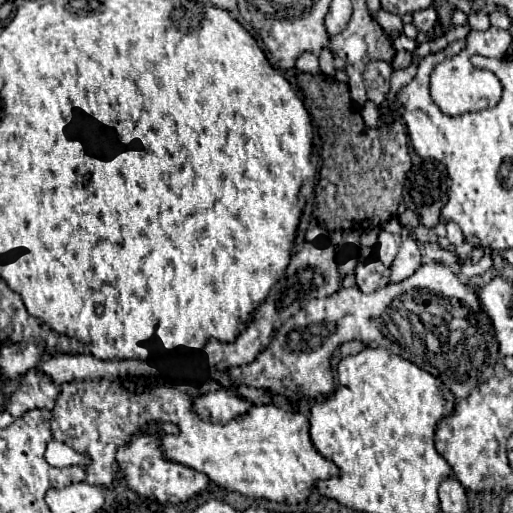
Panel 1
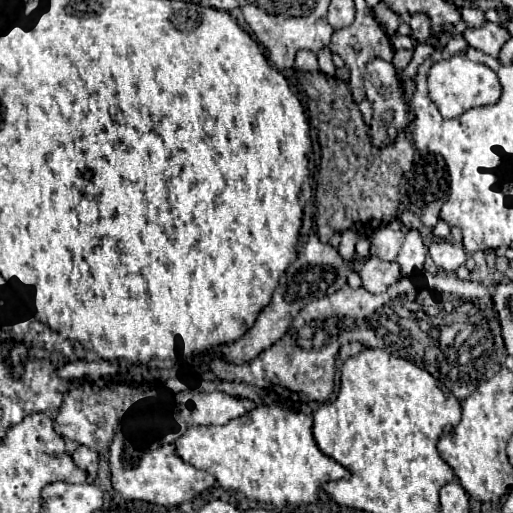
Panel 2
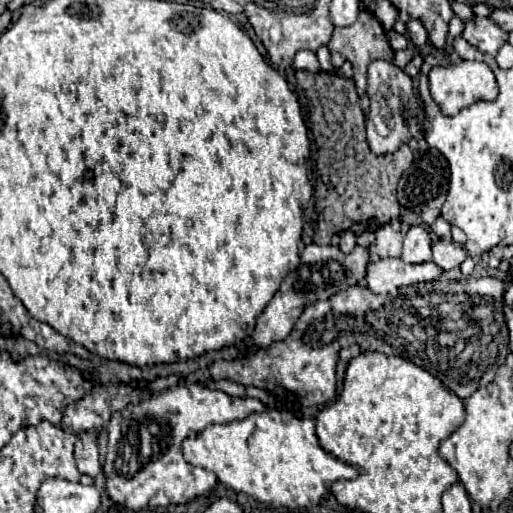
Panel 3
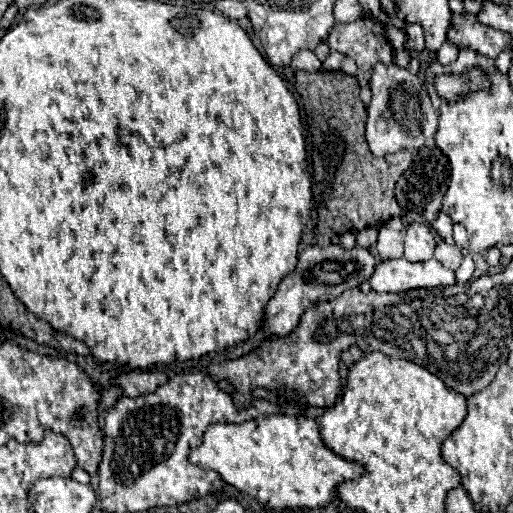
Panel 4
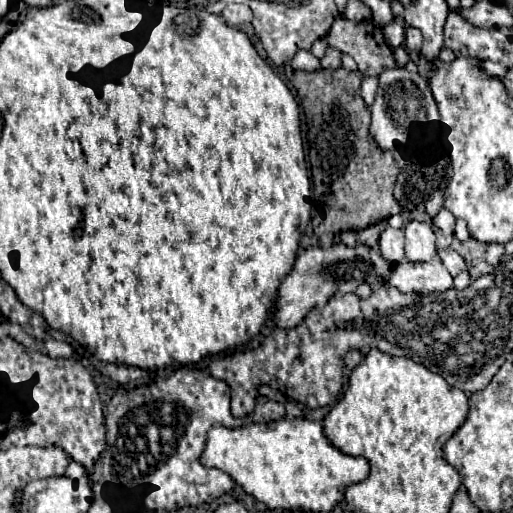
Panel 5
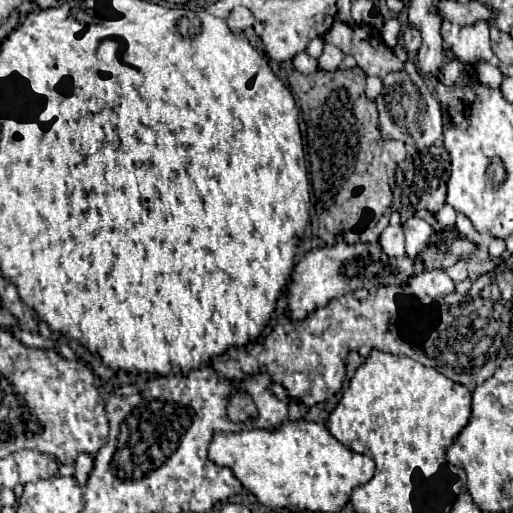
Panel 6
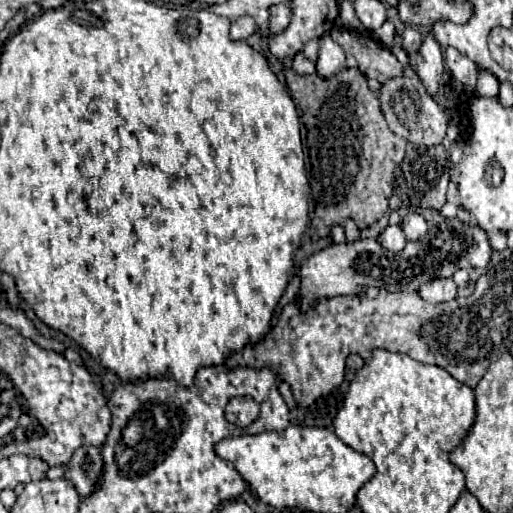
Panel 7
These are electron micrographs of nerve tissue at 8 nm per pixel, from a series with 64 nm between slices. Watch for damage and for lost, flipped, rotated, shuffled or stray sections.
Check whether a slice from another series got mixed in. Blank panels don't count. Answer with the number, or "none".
none

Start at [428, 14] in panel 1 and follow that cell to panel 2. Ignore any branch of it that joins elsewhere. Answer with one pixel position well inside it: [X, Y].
[421, 24]

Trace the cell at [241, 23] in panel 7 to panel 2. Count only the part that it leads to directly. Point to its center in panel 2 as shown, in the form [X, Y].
[224, 0]

